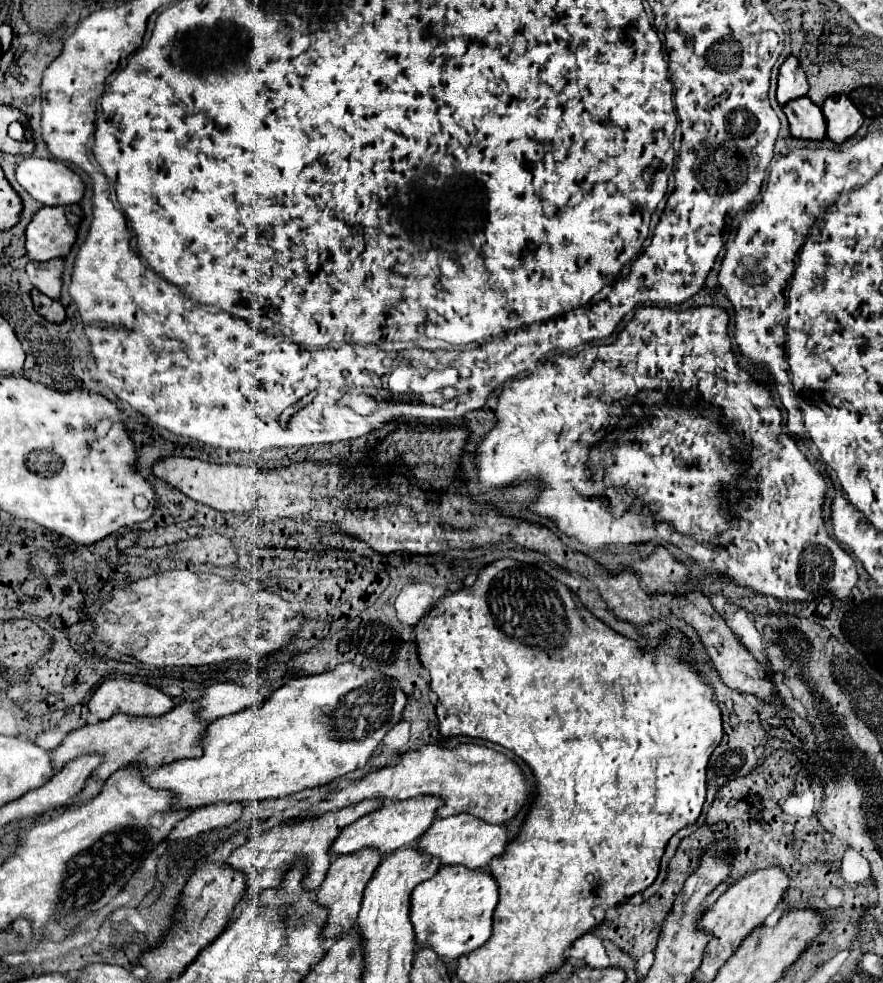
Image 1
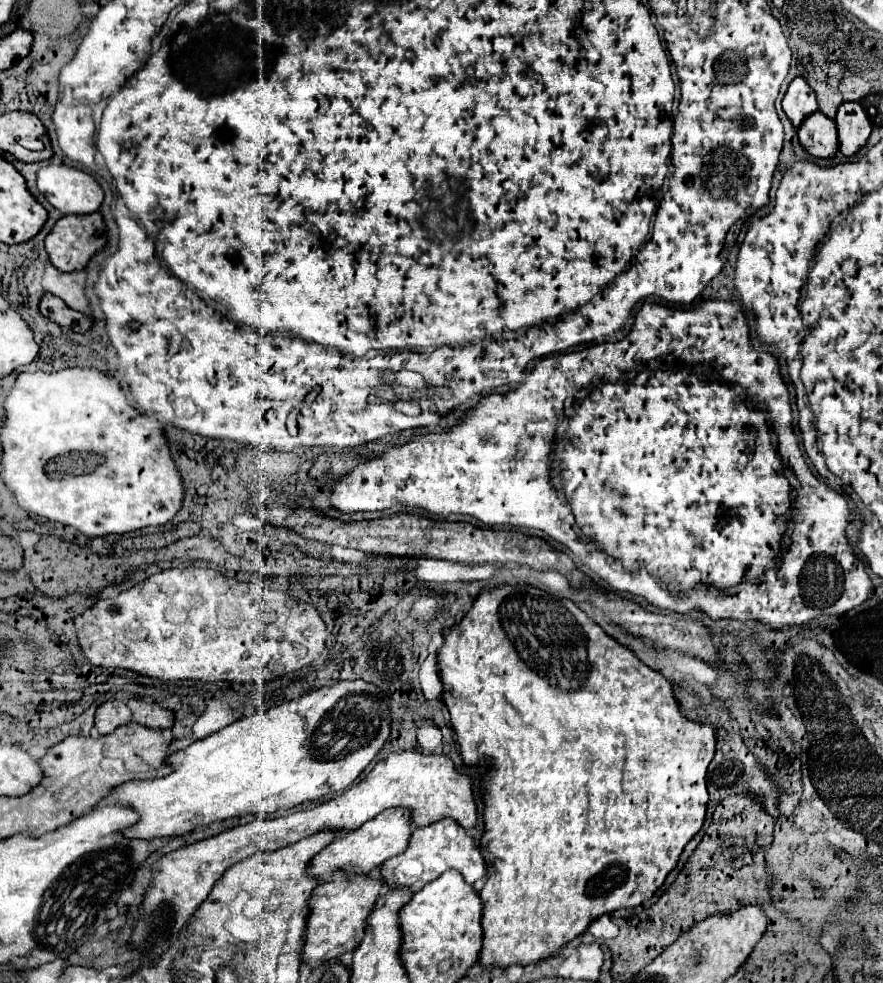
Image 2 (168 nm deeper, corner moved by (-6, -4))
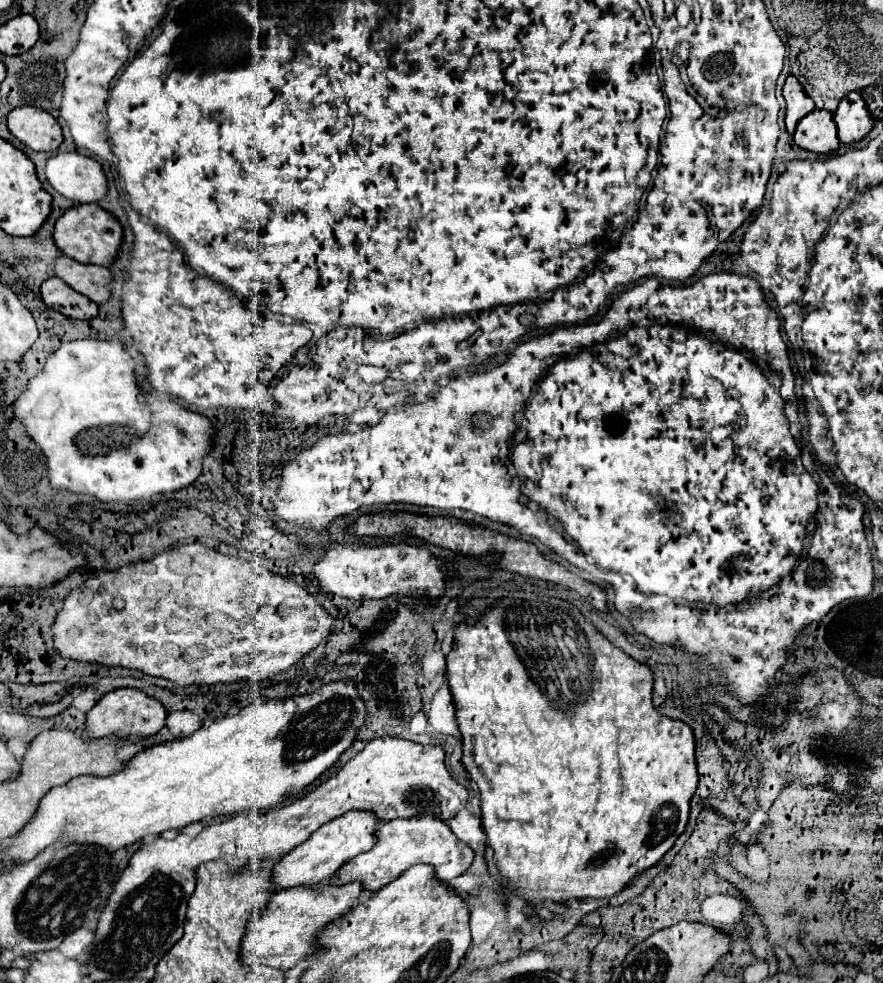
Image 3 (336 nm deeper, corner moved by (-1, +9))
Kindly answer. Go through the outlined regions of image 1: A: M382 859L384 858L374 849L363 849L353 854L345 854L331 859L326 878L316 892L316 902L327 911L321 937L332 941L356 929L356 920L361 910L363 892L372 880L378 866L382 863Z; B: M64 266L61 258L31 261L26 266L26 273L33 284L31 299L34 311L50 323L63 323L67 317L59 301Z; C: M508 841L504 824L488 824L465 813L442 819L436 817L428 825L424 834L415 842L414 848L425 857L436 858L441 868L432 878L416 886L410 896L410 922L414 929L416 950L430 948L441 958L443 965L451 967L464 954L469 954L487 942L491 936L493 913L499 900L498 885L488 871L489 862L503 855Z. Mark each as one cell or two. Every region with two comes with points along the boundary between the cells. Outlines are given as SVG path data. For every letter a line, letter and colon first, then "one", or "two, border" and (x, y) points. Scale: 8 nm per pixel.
A: one
B: two, border (33, 287), (41, 293), (58, 300)
C: two, border (441, 866), (461, 864), (471, 869), (487, 868)

